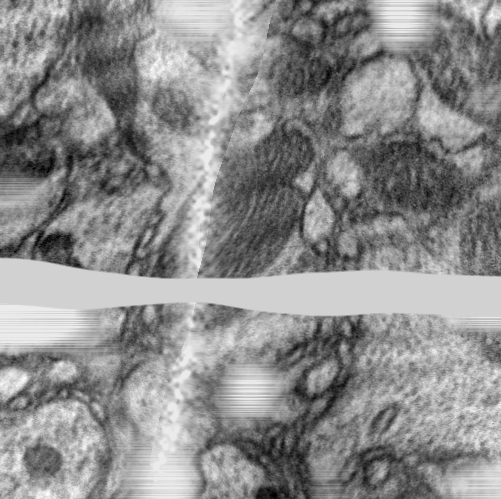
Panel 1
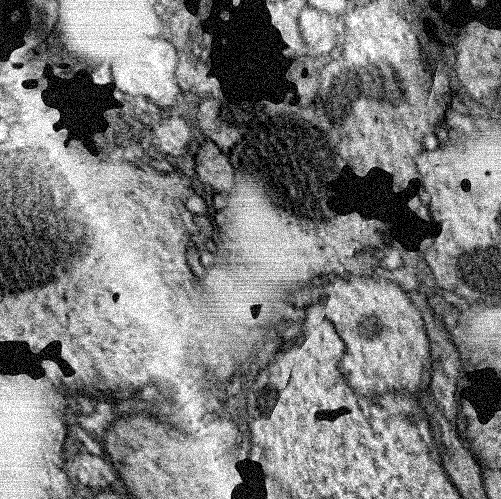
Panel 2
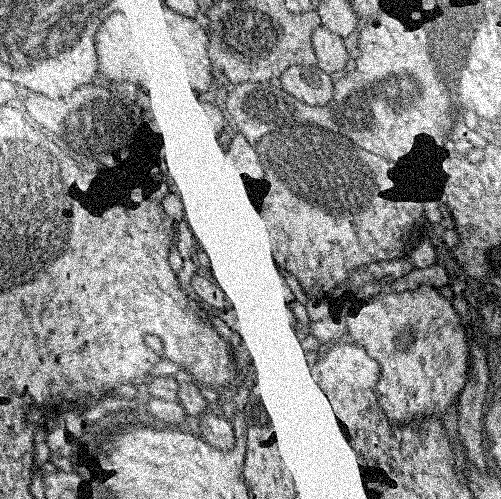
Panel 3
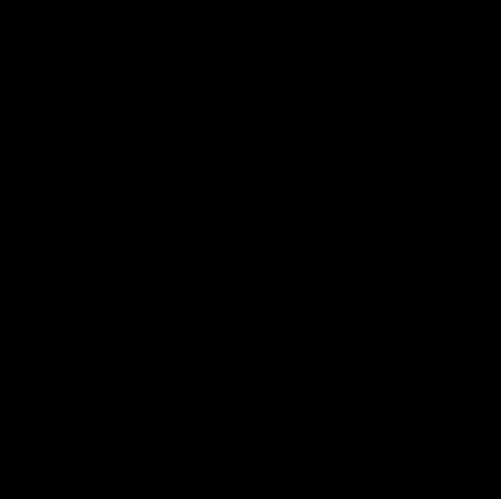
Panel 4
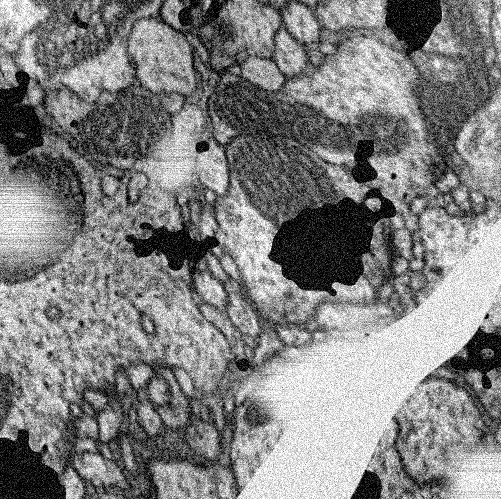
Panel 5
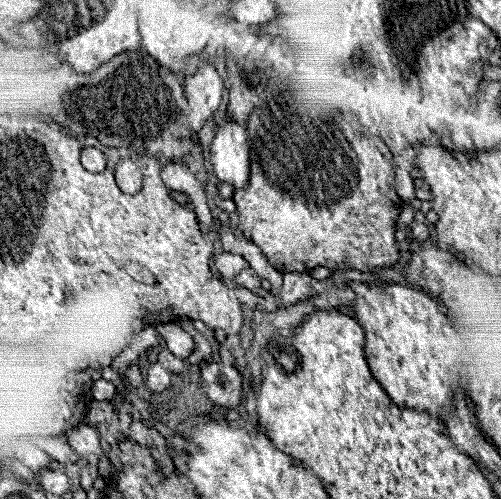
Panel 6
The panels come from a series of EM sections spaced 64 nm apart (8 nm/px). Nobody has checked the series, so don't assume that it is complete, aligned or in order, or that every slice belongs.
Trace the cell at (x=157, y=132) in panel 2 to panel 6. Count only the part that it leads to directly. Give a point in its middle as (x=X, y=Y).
(x=205, y=94)

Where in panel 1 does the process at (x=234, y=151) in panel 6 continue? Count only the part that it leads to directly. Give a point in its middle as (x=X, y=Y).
(x=318, y=218)

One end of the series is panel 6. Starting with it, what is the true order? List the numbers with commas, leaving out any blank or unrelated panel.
6, 5, 1, 3, 2

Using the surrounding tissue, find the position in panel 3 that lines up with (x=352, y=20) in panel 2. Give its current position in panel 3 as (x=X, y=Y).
(x=364, y=35)

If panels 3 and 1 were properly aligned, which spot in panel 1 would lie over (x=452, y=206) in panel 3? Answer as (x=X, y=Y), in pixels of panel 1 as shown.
(x=138, y=233)

